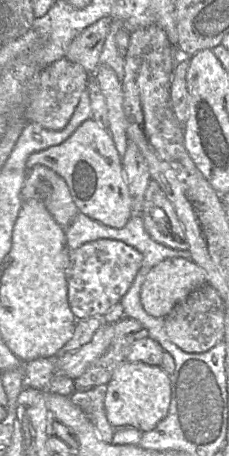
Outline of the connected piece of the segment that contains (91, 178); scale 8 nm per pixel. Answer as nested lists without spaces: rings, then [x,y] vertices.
[[[94,118],[84,121],[63,143],[32,153],[27,168],[44,165],[67,183],[79,211],[113,228],[123,228],[132,217],[132,198],[124,176],[122,157],[109,131]]]

